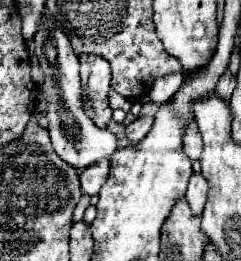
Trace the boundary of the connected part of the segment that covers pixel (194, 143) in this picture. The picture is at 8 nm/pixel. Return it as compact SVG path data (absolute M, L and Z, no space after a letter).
M194 124L192 128L188 128L188 132L186 132L186 136L184 136L184 152L188 154L188 158L198 160L198 158L202 156L202 148L204 148L202 136L200 136L200 132L198 132L198 126Z

